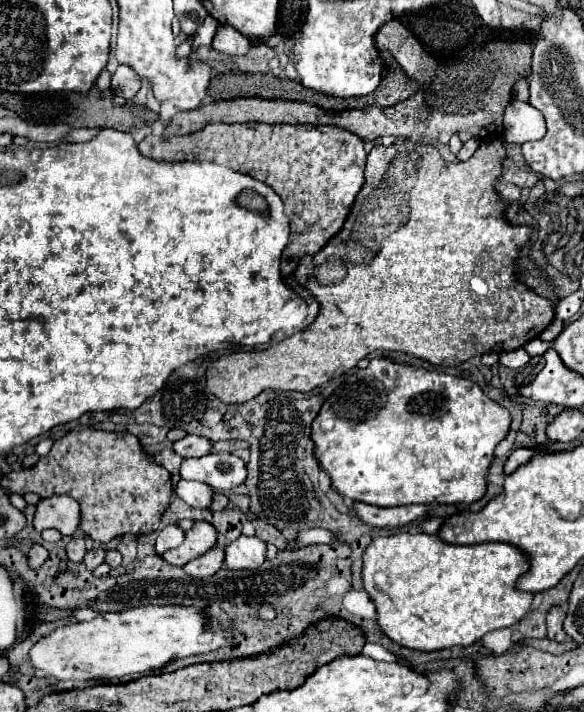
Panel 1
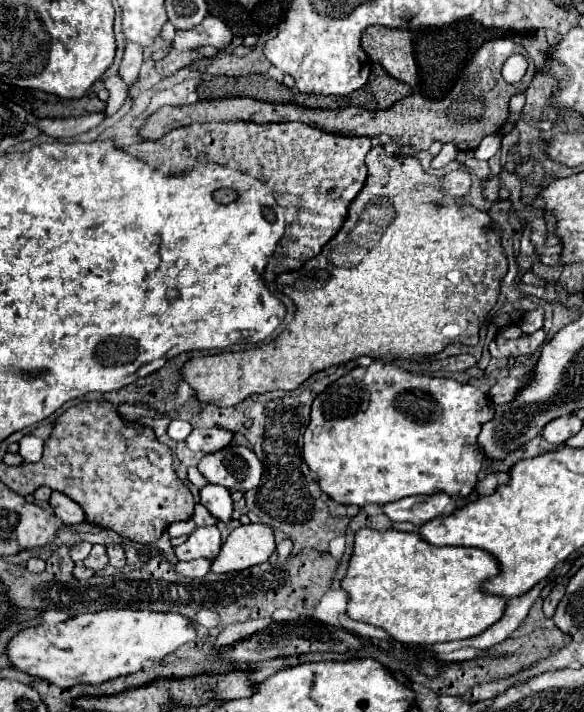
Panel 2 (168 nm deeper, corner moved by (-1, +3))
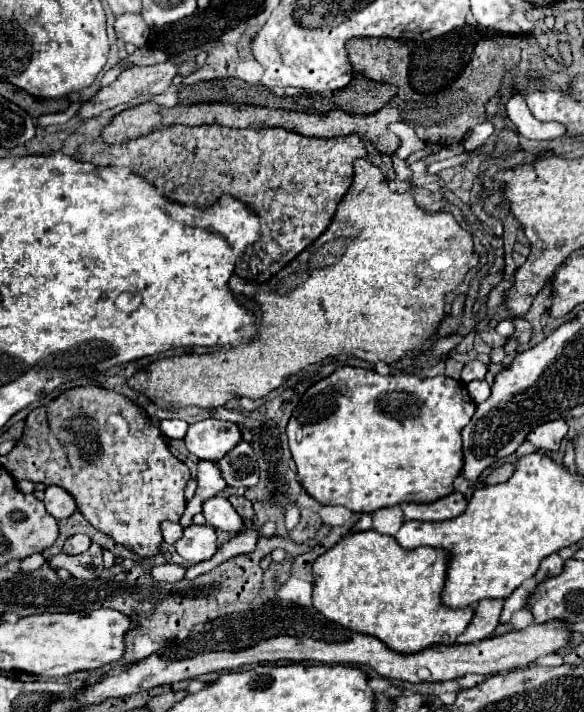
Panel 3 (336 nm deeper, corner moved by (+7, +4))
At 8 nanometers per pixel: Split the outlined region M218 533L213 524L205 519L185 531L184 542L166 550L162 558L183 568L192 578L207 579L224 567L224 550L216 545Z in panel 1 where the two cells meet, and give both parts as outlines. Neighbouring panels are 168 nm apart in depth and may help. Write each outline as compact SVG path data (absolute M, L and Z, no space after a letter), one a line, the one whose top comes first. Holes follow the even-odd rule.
M205 519L195 521L195 525L185 531L184 542L166 550L162 558L175 566L185 566L187 562L212 550L216 545L218 533L213 524Z
M215 545L212 550L197 558L187 562L182 566L185 573L190 574L192 578L207 579L214 576L223 565L224 550Z

